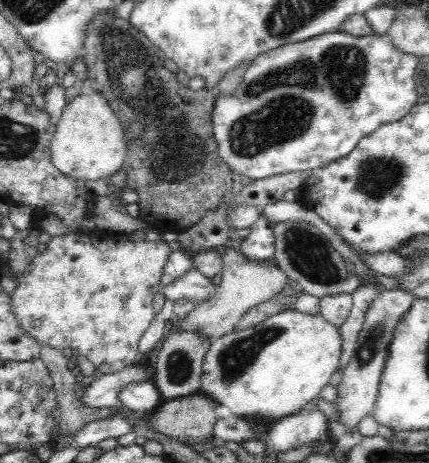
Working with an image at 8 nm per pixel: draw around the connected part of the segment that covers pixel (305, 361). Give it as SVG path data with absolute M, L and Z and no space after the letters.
M286 309L244 330L232 330L220 338L212 339L202 366L200 392L213 402L232 411L242 420L263 420L276 423L286 416L294 416L311 401L320 398L332 374L339 369L342 337L340 329L320 314L307 314Z

